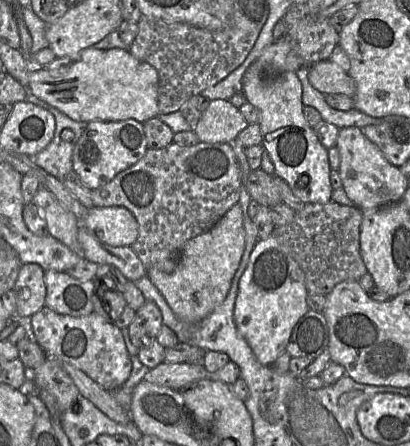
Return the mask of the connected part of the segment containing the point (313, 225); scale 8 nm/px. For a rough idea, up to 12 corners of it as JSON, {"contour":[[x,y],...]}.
{"contour":[[306,204],[272,235],[308,294],[328,295],[368,270],[363,212]]}

